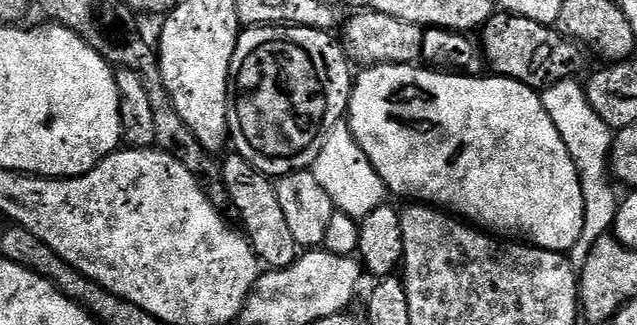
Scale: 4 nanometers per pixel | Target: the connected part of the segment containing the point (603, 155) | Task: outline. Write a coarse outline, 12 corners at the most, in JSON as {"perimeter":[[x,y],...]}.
{"perimeter":[[571,78],[541,93],[576,162],[584,230],[572,250],[588,258],[613,229],[615,133]]}

